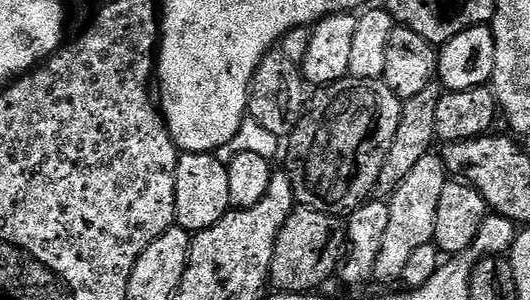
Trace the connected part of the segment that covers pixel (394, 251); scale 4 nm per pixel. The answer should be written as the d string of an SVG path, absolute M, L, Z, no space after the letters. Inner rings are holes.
M431 154L420 158L415 168L408 173L408 178L400 182L395 192L389 193L388 230L384 242L380 242L380 254L376 254L376 266L373 279L382 284L398 284L404 274L411 255L420 246L431 243L436 230L436 210L440 207L440 193L448 183L446 165L441 155Z

